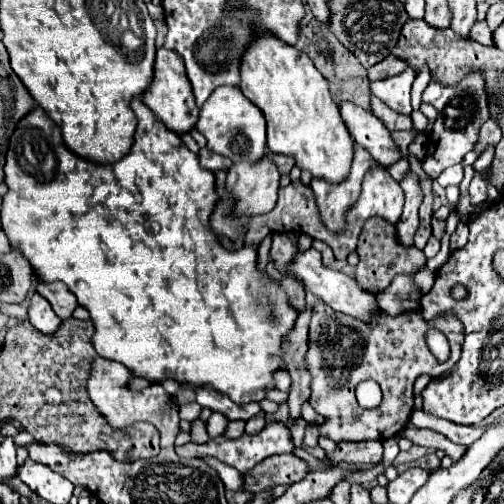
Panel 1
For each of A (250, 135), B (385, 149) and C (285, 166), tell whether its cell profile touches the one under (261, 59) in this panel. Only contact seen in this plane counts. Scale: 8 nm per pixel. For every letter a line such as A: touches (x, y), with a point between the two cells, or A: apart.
A: touches (261, 113)
B: touches (345, 124)
C: touches (284, 154)

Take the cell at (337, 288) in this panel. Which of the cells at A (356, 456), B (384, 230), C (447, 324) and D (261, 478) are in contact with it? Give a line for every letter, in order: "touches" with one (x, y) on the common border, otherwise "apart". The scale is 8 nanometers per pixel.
A: apart
B: touches (361, 285)
C: touches (346, 314)
D: apart

